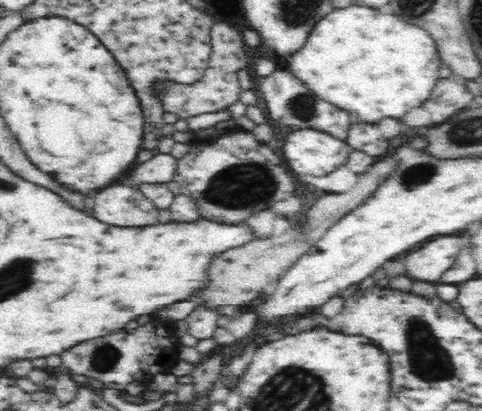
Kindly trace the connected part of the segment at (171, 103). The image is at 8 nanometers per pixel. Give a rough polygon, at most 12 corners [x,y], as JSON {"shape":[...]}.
{"shape":[[217,22],[203,81],[176,86],[166,111],[188,120],[239,103],[249,66],[239,33]]}

